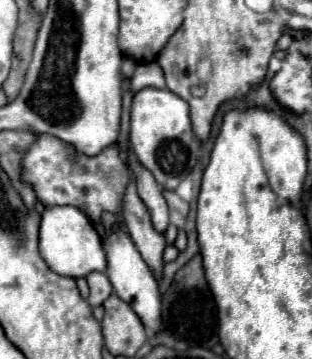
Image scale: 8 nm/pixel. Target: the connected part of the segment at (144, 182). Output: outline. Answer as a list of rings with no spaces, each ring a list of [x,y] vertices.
[[[131,145],[127,147],[127,151],[129,151],[129,167],[131,167],[131,171],[135,175],[135,183],[137,183],[137,193],[141,197],[141,201],[147,205],[147,209],[151,211],[155,229],[159,233],[165,233],[165,229],[169,225],[169,209],[167,209],[167,203],[163,197],[163,189],[161,189],[161,185],[157,185],[153,173],[149,173],[149,169],[145,169],[137,161]]]

